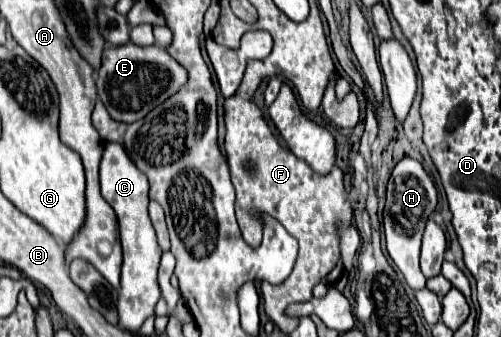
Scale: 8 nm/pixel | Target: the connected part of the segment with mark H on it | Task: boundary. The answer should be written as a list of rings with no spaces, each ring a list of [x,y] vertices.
[[[403,158],[395,166],[389,178],[389,184],[387,184],[387,202],[383,210],[383,232],[385,232],[385,242],[387,242],[385,246],[387,246],[391,260],[401,270],[401,274],[405,276],[405,282],[413,290],[425,288],[425,276],[419,270],[419,248],[421,248],[421,236],[423,236],[425,222],[435,210],[435,206],[437,206],[437,190],[435,190],[433,180],[427,176],[427,172],[417,160]]]

